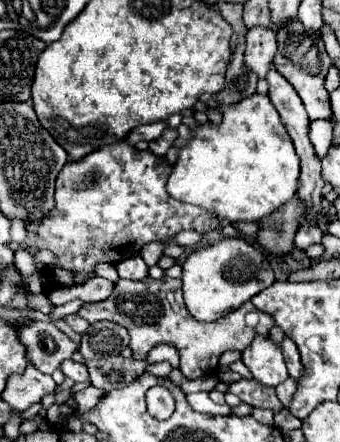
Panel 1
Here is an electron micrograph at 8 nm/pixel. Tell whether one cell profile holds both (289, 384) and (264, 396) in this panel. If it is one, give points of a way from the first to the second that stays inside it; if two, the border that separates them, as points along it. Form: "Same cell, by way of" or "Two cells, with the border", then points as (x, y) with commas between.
Two cells, with the border (275, 387), (275, 392), (277, 393), (279, 400), (284, 404), (284, 409)

